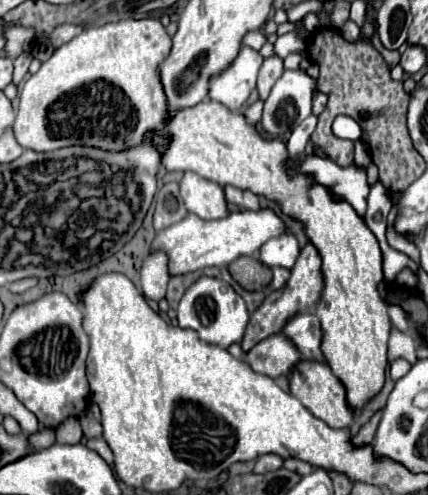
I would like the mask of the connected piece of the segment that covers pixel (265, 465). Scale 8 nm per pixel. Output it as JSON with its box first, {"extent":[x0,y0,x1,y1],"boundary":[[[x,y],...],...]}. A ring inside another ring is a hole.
{"extent":[254,453,282,474],"boundary":[[[268,453],[268,455],[262,455],[254,467],[254,473],[264,474],[272,469],[280,469],[282,467],[282,457],[280,455],[274,455],[274,453]]]}

